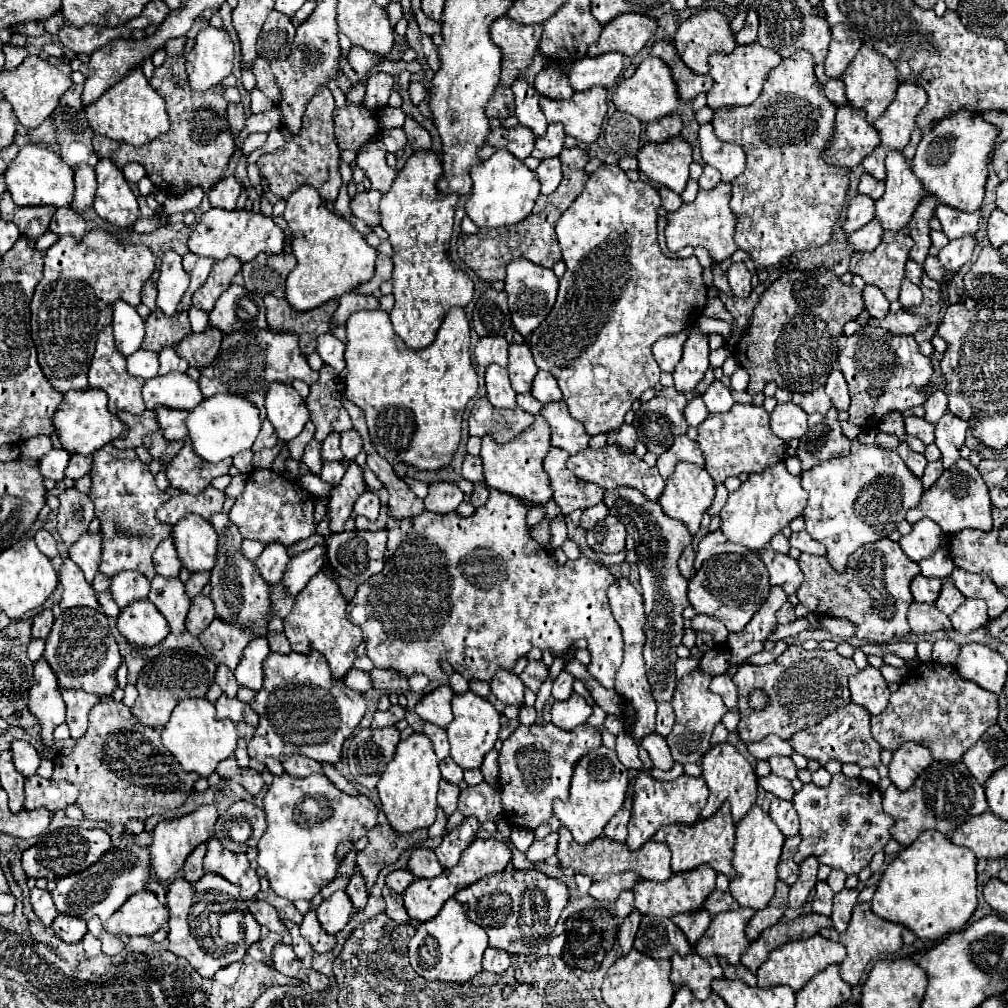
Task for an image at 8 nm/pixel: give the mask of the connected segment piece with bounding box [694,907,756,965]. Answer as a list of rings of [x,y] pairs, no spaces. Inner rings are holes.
[[[734,909],[726,913],[718,913],[718,917],[712,919],[710,927],[702,935],[702,941],[694,945],[694,953],[700,957],[712,957],[722,955],[732,965],[740,963],[742,951],[748,947],[748,937],[744,933],[744,925],[754,915],[754,909]]]

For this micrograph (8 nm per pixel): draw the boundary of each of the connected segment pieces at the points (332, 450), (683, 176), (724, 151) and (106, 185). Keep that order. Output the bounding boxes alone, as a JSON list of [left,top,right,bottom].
[[322,433,342,461],[638,135,692,195],[700,123,746,181],[96,161,138,227]]

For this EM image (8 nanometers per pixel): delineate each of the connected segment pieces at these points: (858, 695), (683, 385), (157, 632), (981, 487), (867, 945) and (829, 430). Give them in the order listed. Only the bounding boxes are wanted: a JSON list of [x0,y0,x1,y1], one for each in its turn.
[[850,665,890,715],[672,323,708,393],[118,599,170,647],[906,459,992,533],[820,903,902,985],[796,415,850,469]]

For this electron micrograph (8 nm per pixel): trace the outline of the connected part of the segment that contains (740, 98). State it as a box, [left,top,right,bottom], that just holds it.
[708,41,782,109]

